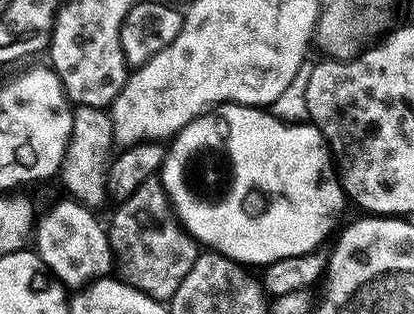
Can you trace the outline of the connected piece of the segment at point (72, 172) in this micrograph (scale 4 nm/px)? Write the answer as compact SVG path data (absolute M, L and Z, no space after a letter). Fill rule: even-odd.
M76 106L71 112L73 127L67 138L67 148L61 168L63 183L72 200L84 207L99 209L107 198L107 168L112 158L115 134L111 124L111 116L101 107Z

